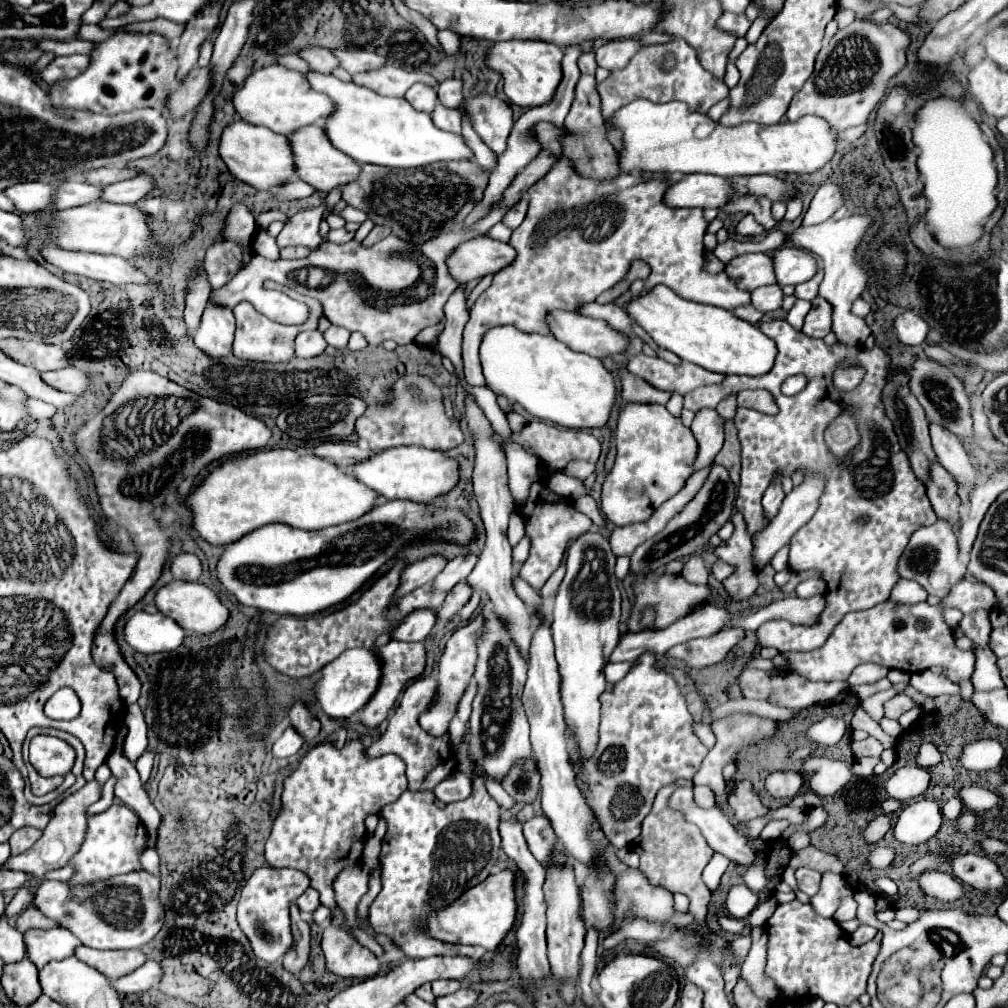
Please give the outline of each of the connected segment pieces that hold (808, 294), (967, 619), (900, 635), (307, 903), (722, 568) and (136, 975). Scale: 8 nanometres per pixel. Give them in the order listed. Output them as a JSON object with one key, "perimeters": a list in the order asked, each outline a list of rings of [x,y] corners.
{"perimeters":[[[[818,268],[816,276],[814,276],[812,280],[808,280],[808,282],[796,286],[796,292],[794,292],[796,298],[802,298],[802,300],[814,300],[816,294],[818,294],[818,286],[820,286],[820,282],[822,282],[822,270]]],[[[978,610],[970,616],[964,616],[958,624],[958,628],[964,632],[964,636],[968,636],[974,644],[974,648],[982,648],[984,644],[988,644],[990,640],[990,622],[988,622],[988,612],[986,610]]],[[[886,600],[868,610],[858,610],[844,616],[834,626],[824,646],[810,652],[782,652],[772,662],[776,670],[796,672],[806,680],[810,680],[810,676],[818,676],[816,682],[846,680],[856,666],[866,662],[910,674],[924,672],[930,666],[942,666],[946,668],[950,680],[958,684],[960,680],[970,680],[974,652],[962,652],[956,648],[952,628],[944,622],[938,606],[930,606],[926,602],[892,604],[892,600]]],[[[308,888],[298,900],[296,900],[296,904],[298,904],[298,908],[302,910],[302,912],[314,912],[318,906],[320,906],[320,902],[318,902],[318,892],[314,890],[314,888]]],[[[716,560],[714,564],[712,564],[712,574],[714,574],[714,578],[716,580],[724,580],[726,576],[730,576],[734,572],[734,568],[732,566],[728,566],[726,562],[722,562],[722,560]]],[[[146,960],[136,972],[130,972],[128,976],[122,976],[120,980],[110,980],[112,988],[116,988],[118,994],[134,994],[134,992],[146,992],[154,988],[160,982],[162,968],[154,960]]]]}

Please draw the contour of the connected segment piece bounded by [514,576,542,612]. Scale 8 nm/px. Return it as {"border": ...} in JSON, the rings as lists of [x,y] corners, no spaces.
{"border":[[[514,576],[514,590],[516,590],[516,594],[524,600],[524,604],[526,604],[528,608],[532,608],[534,612],[536,612],[536,608],[542,608],[542,606],[540,606],[540,604],[542,604],[540,594],[538,594],[532,586],[528,586],[520,576]]]}

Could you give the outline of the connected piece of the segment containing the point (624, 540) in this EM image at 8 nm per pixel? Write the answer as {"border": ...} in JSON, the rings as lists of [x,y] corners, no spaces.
{"border":[[[710,466],[694,472],[690,476],[690,480],[686,482],[686,486],[674,498],[666,500],[660,508],[656,508],[656,512],[648,520],[614,528],[608,538],[614,556],[630,556],[638,544],[644,544],[646,540],[650,540],[652,536],[662,532],[664,526],[668,524],[668,520],[672,520],[672,516],[676,516],[700,492],[708,474],[710,474]]]}

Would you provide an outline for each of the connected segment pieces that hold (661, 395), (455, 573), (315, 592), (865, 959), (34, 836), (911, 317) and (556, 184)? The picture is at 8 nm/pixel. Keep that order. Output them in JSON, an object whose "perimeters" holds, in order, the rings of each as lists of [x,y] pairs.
{"perimeters":[[[[620,370],[622,378],[622,398],[626,402],[656,402],[666,404],[670,398],[670,392],[662,392],[646,384],[644,380],[632,376],[628,370]]],[[[466,554],[466,556],[456,556],[454,560],[450,560],[446,564],[446,568],[436,576],[434,580],[434,590],[442,590],[442,592],[450,592],[460,580],[466,580],[468,574],[472,572],[474,564],[476,564],[478,556],[474,554]]],[[[384,500],[378,502],[368,516],[352,520],[348,524],[338,524],[332,528],[308,532],[298,528],[288,528],[286,524],[266,524],[242,536],[240,540],[224,546],[224,552],[216,564],[216,574],[222,586],[234,594],[242,606],[252,606],[274,614],[310,616],[318,614],[354,594],[382,564],[386,564],[402,544],[418,540],[418,536],[430,540],[450,540],[456,544],[468,544],[474,538],[472,522],[460,510],[434,510],[430,506],[420,506],[408,500]]],[[[792,900],[780,904],[766,924],[768,932],[768,962],[764,974],[774,980],[784,1002],[802,1002],[808,996],[850,1006],[866,993],[872,962],[880,950],[880,942],[872,940],[854,948],[844,930],[832,920],[818,916],[810,904]]],[[[20,828],[10,836],[10,846],[12,846],[12,856],[18,856],[26,852],[38,838],[42,836],[42,830],[38,828]]],[[[906,310],[904,314],[900,314],[894,320],[894,330],[896,330],[896,336],[902,344],[920,346],[920,344],[924,344],[930,328],[918,314],[914,314],[912,310]]],[[[562,158],[544,178],[540,178],[530,190],[530,208],[524,222],[512,232],[510,244],[516,248],[516,260],[508,264],[508,268],[494,274],[492,286],[484,290],[472,310],[470,320],[464,328],[464,342],[462,342],[462,364],[464,364],[464,378],[474,386],[484,386],[484,376],[478,360],[478,348],[482,342],[482,334],[488,328],[512,324],[522,332],[540,332],[550,334],[546,326],[546,314],[554,308],[562,310],[576,310],[586,302],[594,302],[604,290],[612,288],[628,270],[632,260],[644,260],[650,266],[650,276],[646,288],[656,284],[666,284],[676,290],[680,296],[720,306],[726,310],[734,310],[738,306],[750,304],[750,294],[738,290],[734,282],[728,280],[726,274],[704,274],[704,246],[702,238],[706,234],[708,222],[702,218],[700,208],[668,208],[662,202],[662,196],[668,188],[668,182],[662,180],[646,180],[640,174],[620,174],[614,182],[594,182],[578,176],[570,164],[570,160]]]]}

